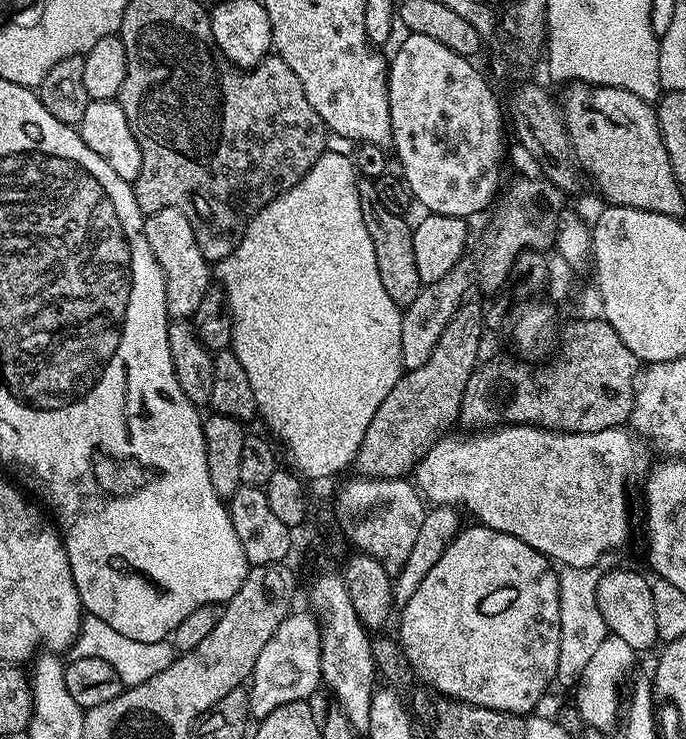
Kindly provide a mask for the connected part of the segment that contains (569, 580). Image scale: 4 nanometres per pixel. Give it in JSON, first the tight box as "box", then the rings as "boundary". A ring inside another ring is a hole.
{"box":[556,564,610,685],"boundary":[[[595,564],[588,568],[563,565],[558,572],[559,580],[559,650],[556,677],[559,683],[573,685],[598,650],[599,643],[610,634],[606,618],[597,606],[597,586],[604,570]]]}

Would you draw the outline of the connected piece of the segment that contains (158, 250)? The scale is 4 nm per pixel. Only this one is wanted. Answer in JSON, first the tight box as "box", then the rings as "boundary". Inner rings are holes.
{"box":[144,208,210,317],"boundary":[[[173,208],[149,212],[144,216],[144,233],[146,242],[150,242],[150,250],[154,250],[154,258],[158,258],[158,266],[164,275],[166,310],[169,317],[195,317],[198,302],[202,302],[202,294],[206,294],[210,287],[210,262],[202,254],[202,250],[198,250],[198,238],[194,238],[194,230],[186,214]]]}

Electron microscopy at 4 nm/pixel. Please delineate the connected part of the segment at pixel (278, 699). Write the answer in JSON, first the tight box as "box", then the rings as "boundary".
{"box":[248,611,321,721],"boundary":[[[293,611],[278,630],[266,642],[262,654],[258,654],[258,662],[254,662],[254,670],[250,677],[248,707],[251,715],[257,721],[264,720],[278,706],[295,700],[308,700],[316,687],[321,687],[320,655],[320,625],[311,611]]]}

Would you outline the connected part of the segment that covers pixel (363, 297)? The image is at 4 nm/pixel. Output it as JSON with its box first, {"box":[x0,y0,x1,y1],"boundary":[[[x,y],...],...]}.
{"box":[214,151,402,480],"boundary":[[[325,151],[310,166],[310,170],[290,190],[280,193],[270,203],[264,205],[255,216],[249,219],[246,230],[242,234],[242,242],[229,256],[222,258],[215,265],[214,276],[219,287],[228,295],[228,309],[232,311],[232,343],[230,351],[242,362],[246,375],[250,378],[250,387],[254,390],[254,402],[257,413],[270,424],[283,438],[288,452],[292,455],[295,471],[301,477],[312,480],[324,480],[332,476],[356,459],[362,446],[362,438],[366,434],[366,426],[370,426],[370,418],[382,406],[386,394],[394,390],[402,375],[402,308],[386,294],[386,286],[382,286],[382,278],[378,270],[378,262],[374,258],[374,242],[370,242],[370,233],[366,230],[366,222],[362,222],[362,206],[358,202],[358,173],[353,157],[343,156],[340,152]]]}

